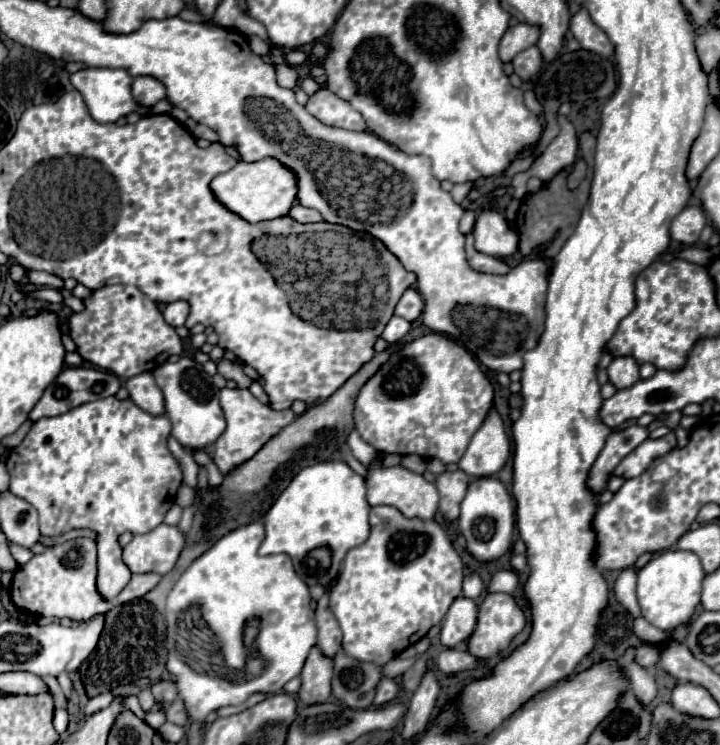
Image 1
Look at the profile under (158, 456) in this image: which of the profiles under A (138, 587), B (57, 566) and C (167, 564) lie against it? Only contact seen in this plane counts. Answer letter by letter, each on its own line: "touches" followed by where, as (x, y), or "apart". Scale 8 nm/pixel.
A: touches (123, 588)
B: touches (97, 572)
C: touches (124, 561)

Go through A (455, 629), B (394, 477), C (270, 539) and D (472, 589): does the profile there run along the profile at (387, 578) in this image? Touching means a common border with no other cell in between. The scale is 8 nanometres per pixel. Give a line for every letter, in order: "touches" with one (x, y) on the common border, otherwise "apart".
A: touches (448, 607)
B: touches (404, 514)
C: touches (359, 544)
D: touches (461, 585)

